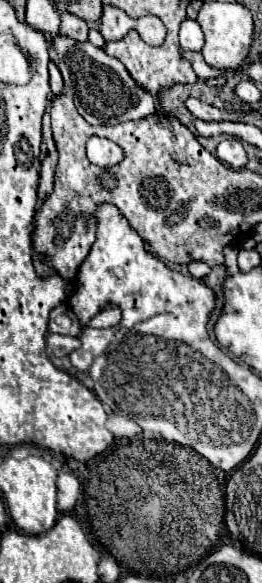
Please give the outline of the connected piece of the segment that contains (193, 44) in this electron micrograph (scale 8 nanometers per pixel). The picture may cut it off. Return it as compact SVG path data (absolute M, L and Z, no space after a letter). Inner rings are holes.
M184 20L180 26L180 44L186 50L194 50L200 52L202 44L204 44L204 34L200 32L200 26L196 24L196 20Z

